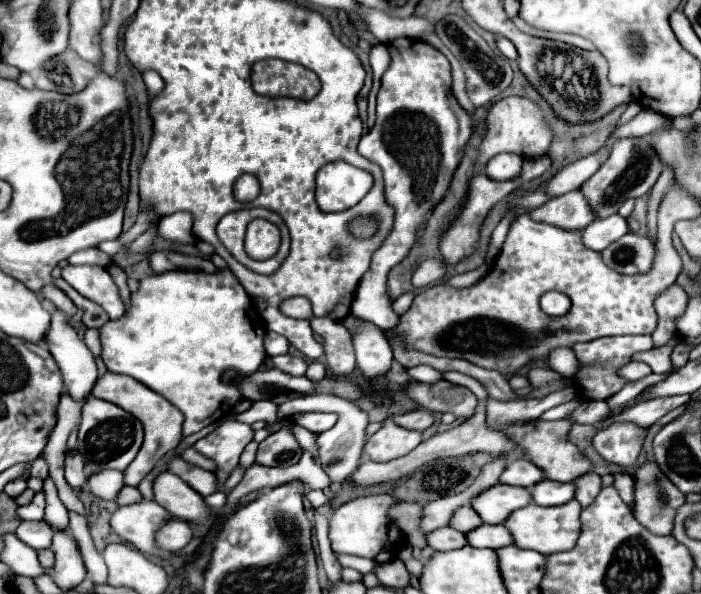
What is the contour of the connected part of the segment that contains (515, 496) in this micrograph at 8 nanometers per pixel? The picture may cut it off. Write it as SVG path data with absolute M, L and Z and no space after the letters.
M497 484L485 490L483 494L479 494L471 502L471 506L487 524L503 524L513 510L523 508L529 502L531 502L531 496L527 488Z

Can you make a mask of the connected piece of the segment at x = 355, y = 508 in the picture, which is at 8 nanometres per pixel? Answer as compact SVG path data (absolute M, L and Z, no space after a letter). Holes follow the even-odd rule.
M371 494L355 498L343 506L339 506L331 520L329 520L329 540L337 554L353 554L361 558L377 560L379 564L389 562L397 558L401 546L405 544L405 536L397 522L389 516L389 510L397 506L401 500L397 500L391 494ZM387 544L387 550L385 550Z

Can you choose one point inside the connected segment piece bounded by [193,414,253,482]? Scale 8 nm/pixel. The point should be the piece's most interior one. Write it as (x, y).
(224, 445)

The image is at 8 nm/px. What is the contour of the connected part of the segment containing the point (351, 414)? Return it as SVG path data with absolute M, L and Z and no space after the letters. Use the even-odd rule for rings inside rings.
M328 394L297 396L287 400L279 405L277 417L279 420L289 418L295 413L306 412L308 409L319 409L321 411L334 412L338 415L337 424L331 430L325 430L317 436L315 444L319 448L317 452L317 462L319 466L327 472L327 476L341 486L341 482L345 482L361 464L361 452L365 446L365 428L367 428L367 412L363 412L361 408L357 408L353 402L347 402L341 398ZM319 402L319 404L317 404Z

